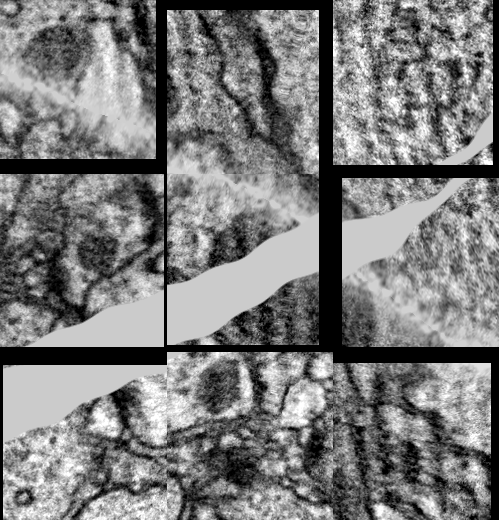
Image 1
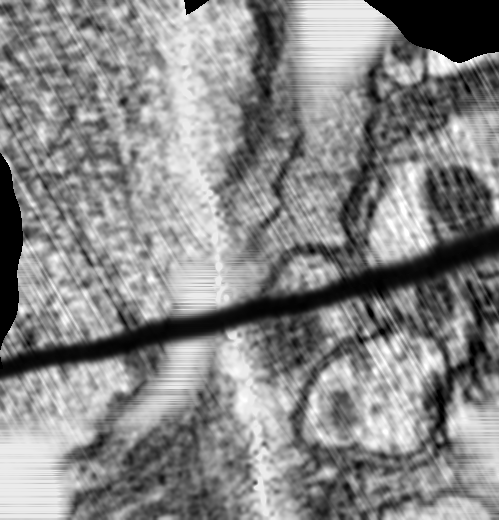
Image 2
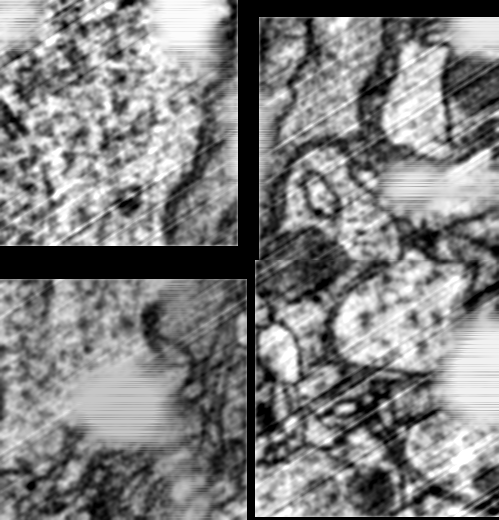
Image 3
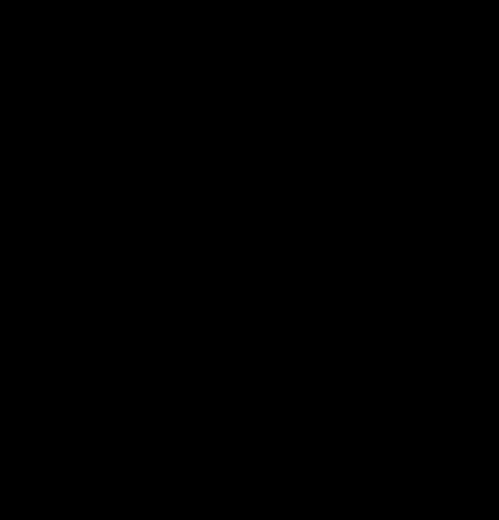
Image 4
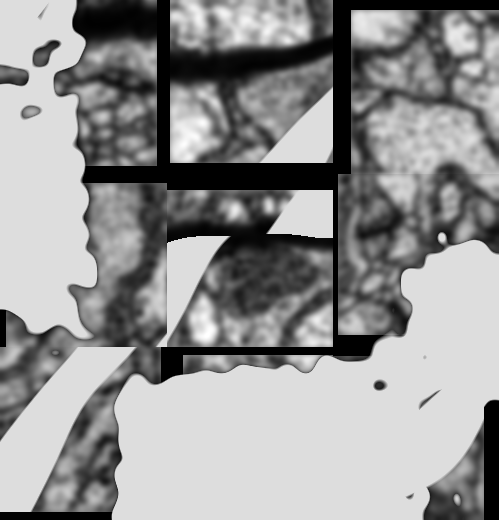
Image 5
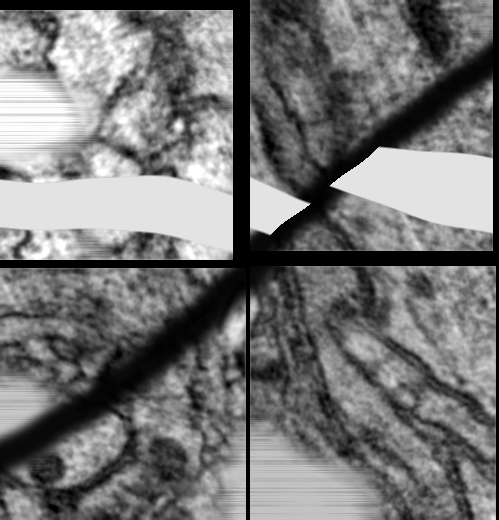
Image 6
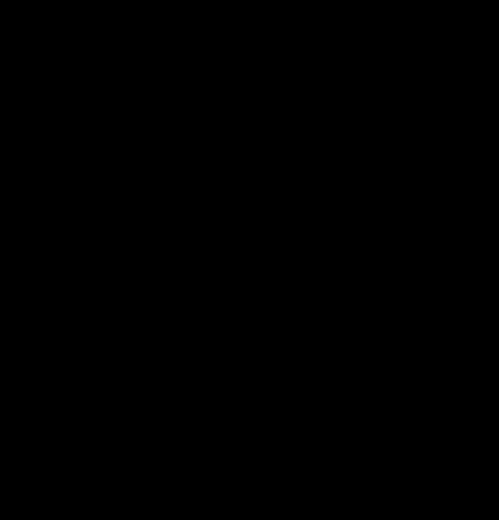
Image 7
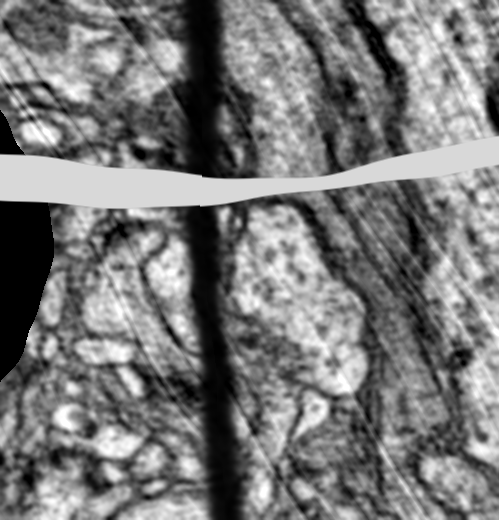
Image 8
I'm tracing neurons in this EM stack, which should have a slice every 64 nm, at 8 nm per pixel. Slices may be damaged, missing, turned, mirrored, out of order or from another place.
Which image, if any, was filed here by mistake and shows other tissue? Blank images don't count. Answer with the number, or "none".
none

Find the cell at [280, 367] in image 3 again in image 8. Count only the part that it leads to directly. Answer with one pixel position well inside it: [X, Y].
[317, 409]

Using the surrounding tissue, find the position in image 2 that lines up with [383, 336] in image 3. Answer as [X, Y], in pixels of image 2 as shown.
[356, 414]

